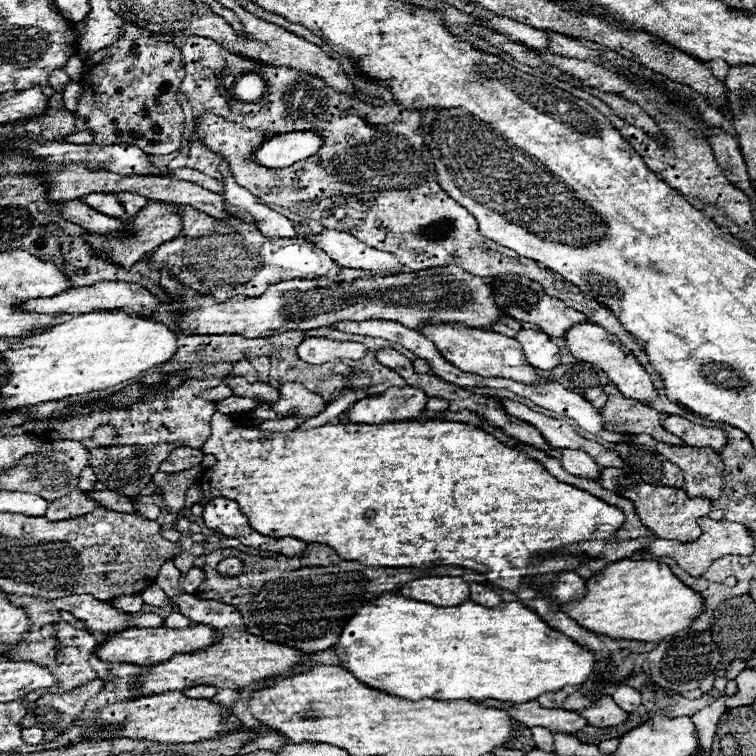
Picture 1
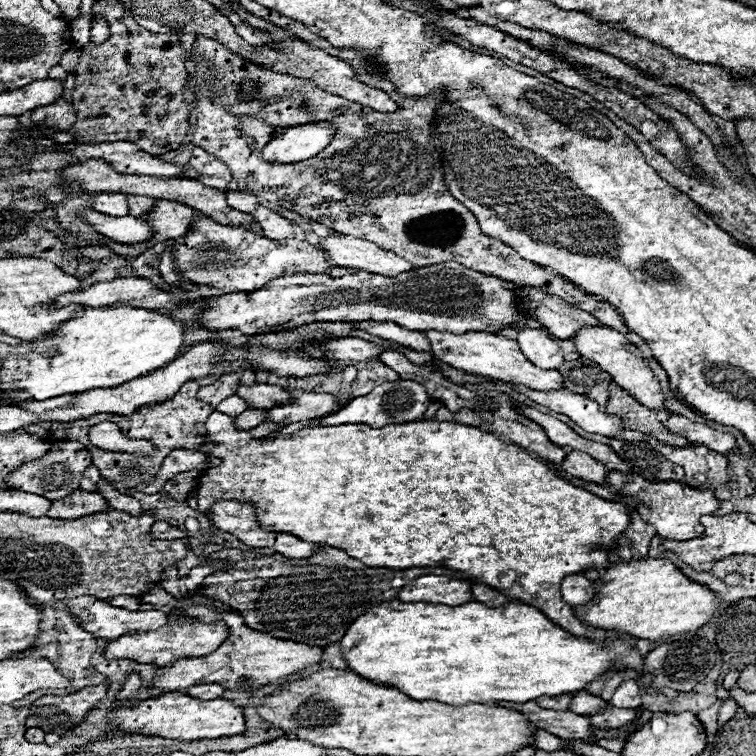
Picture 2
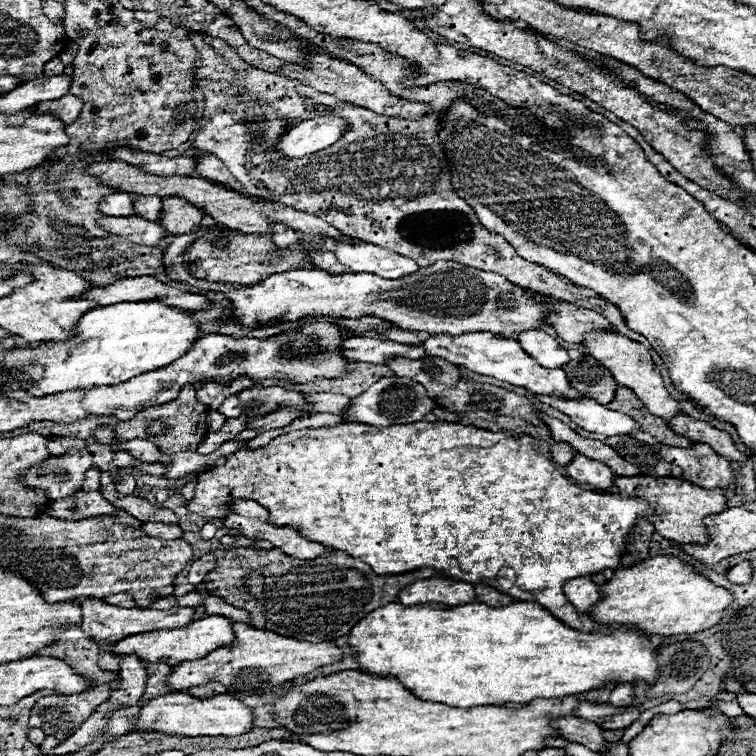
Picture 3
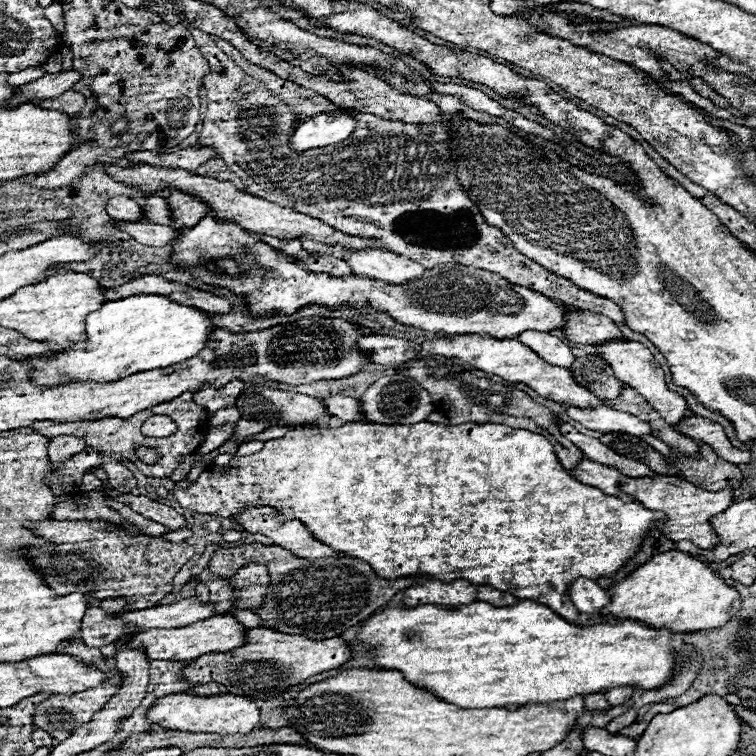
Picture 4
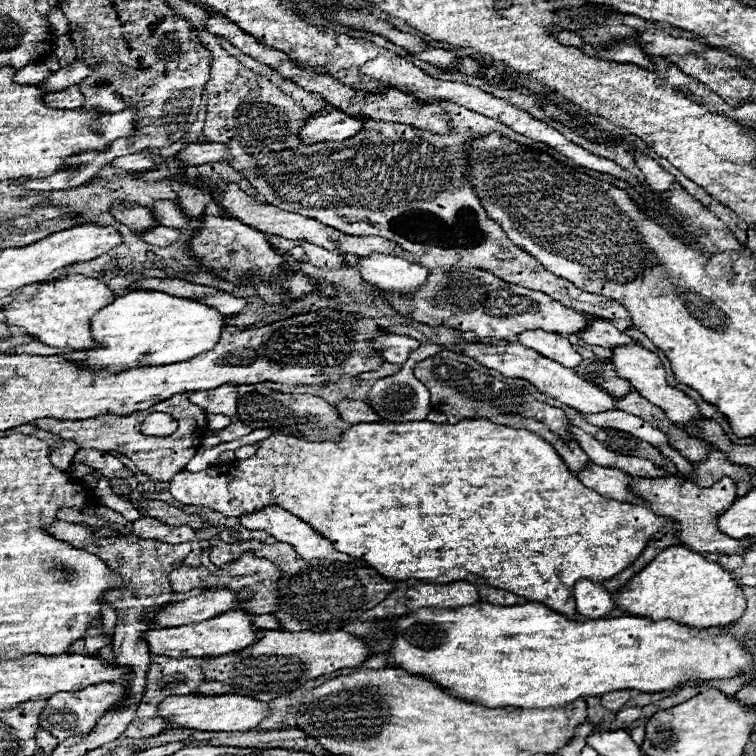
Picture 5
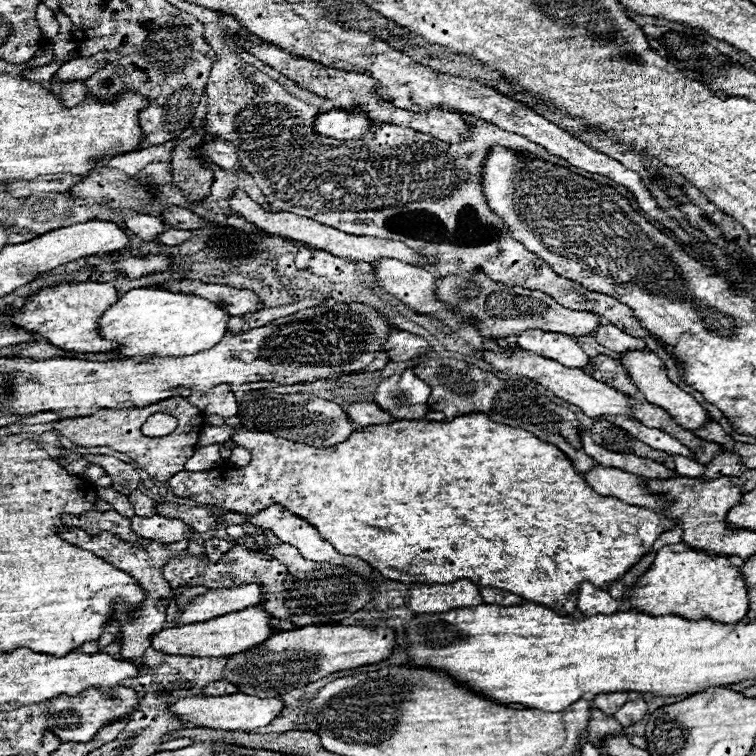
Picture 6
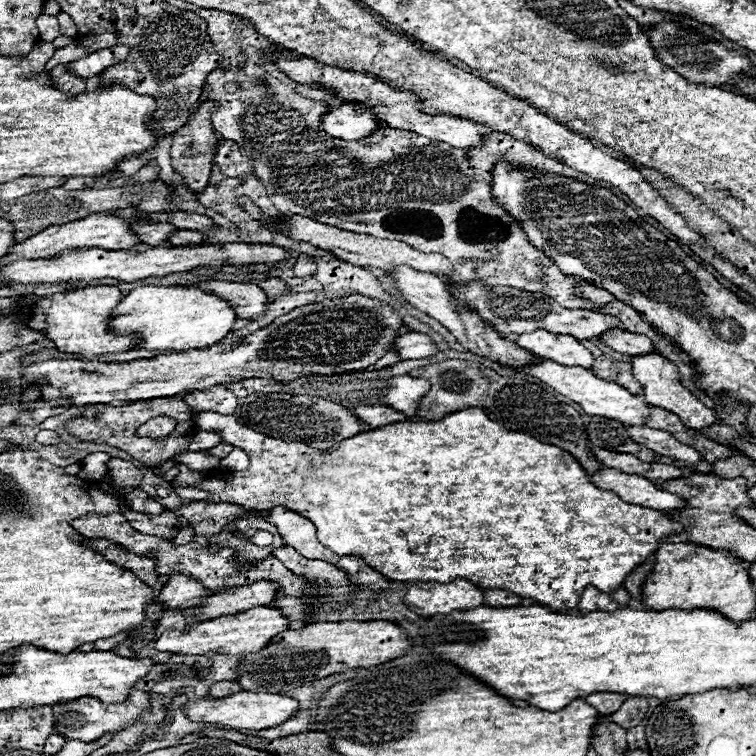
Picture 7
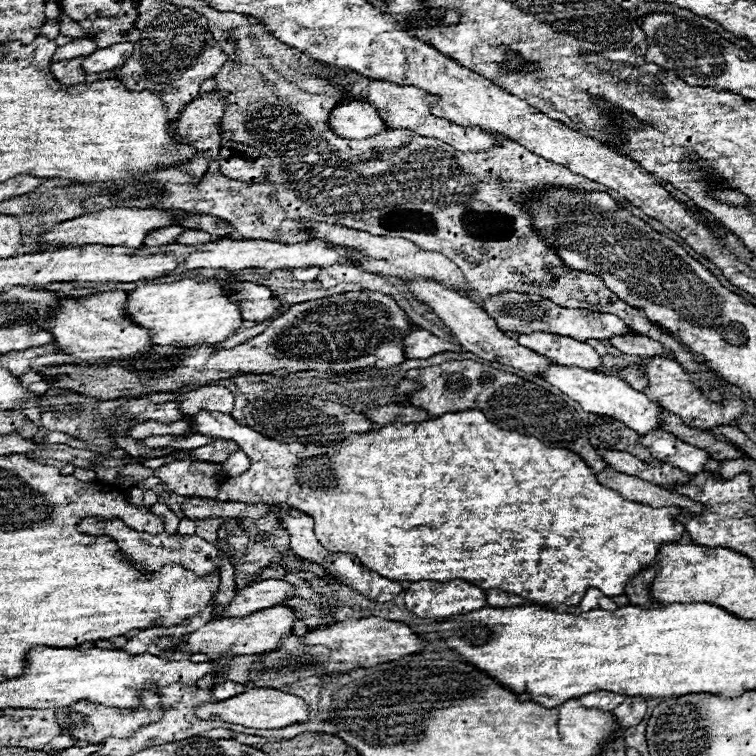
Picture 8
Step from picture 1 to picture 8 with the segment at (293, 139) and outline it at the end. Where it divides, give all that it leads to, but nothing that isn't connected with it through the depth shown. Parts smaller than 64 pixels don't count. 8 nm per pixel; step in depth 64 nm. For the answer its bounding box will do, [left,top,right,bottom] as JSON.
[330,100,388,138]

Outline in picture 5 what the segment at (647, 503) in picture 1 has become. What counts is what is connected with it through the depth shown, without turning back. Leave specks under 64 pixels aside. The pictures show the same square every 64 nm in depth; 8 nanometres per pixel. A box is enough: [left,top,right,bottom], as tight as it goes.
[632,476,750,554]

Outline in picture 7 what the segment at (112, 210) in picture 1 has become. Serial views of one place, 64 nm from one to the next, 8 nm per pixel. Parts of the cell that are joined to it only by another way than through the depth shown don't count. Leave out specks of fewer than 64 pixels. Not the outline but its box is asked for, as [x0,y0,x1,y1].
[136,222,178,246]

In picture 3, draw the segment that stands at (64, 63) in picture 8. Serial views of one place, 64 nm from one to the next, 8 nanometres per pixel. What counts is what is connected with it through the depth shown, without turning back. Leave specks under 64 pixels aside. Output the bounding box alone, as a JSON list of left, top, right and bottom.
[34,94,82,124]

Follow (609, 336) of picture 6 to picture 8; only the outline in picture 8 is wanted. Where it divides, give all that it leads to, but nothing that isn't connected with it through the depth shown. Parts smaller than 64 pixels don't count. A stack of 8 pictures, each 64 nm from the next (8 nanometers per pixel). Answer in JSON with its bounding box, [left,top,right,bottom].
[610,334,668,358]

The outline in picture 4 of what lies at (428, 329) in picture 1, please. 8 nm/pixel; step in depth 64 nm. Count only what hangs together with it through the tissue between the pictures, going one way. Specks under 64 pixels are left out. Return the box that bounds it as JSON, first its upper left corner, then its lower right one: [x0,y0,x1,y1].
[416,334,606,408]

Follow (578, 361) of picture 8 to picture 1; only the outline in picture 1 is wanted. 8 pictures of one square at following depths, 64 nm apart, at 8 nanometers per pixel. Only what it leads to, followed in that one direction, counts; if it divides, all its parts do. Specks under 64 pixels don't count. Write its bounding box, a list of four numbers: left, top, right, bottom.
[516,330,560,370]

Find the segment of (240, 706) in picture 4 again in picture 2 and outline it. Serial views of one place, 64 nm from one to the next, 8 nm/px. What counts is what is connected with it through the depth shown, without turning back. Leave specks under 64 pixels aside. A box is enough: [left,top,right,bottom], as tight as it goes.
[112,692,246,740]

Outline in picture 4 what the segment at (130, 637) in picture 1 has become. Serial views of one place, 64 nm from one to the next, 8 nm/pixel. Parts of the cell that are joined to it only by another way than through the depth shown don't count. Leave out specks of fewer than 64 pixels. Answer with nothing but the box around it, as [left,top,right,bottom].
[132,614,246,660]

